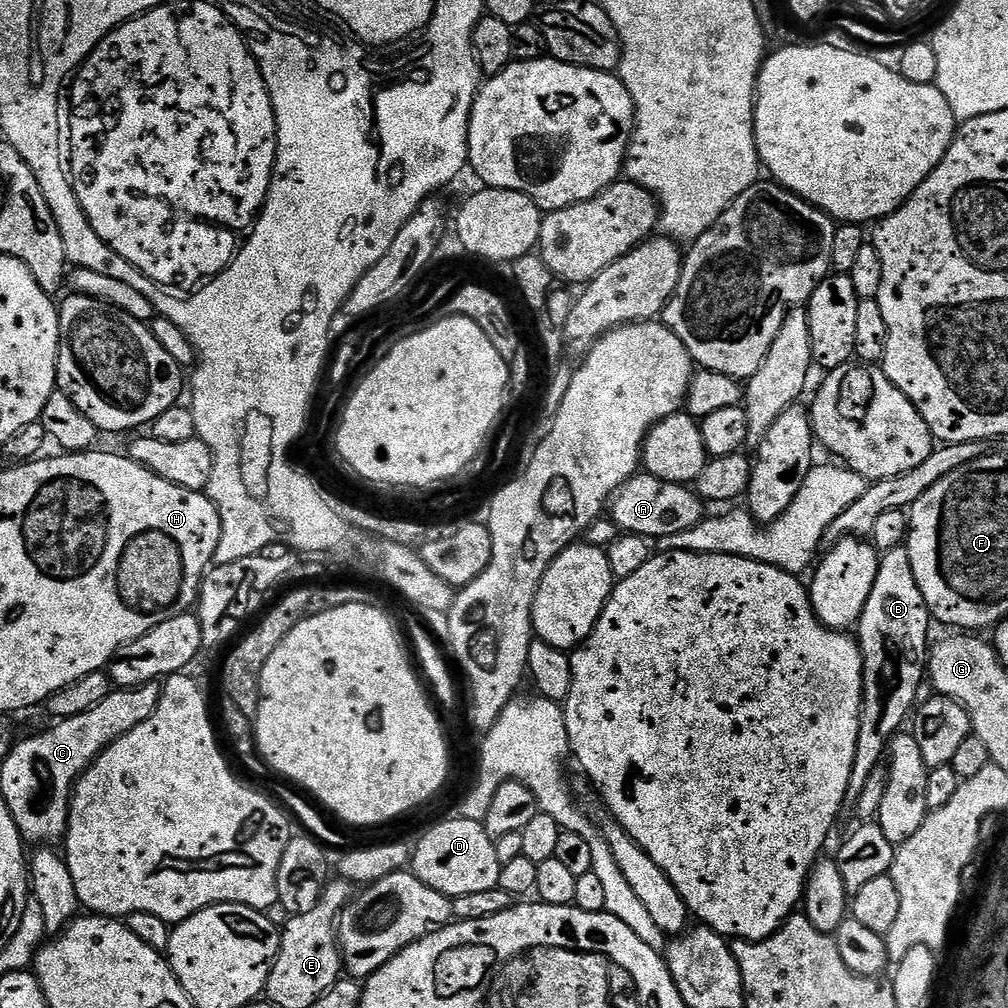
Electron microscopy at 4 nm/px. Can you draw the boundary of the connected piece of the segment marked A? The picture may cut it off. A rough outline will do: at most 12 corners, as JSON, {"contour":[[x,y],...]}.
{"contour":[[641,471],[612,497],[621,533],[661,540],[698,526],[691,487]]}

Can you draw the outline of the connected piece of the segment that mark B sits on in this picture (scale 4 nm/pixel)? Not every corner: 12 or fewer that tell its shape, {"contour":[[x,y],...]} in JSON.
{"contour":[[907,547],[883,553],[858,625],[864,701],[845,801],[926,681],[930,613]]}

